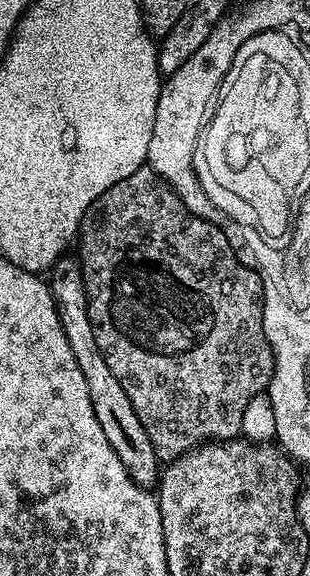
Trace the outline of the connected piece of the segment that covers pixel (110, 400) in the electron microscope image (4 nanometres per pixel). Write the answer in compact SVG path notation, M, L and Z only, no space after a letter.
M77 257L59 258L48 271L48 285L56 304L56 312L60 316L64 336L68 336L68 344L72 347L72 354L76 356L76 364L80 364L80 372L84 372L84 380L88 383L88 396L92 396L92 412L96 412L96 420L100 420L100 428L104 428L104 436L108 436L108 444L112 444L112 452L120 456L120 464L124 464L128 476L132 476L135 484L147 488L157 487L160 481L160 460L156 456L156 448L152 448L152 440L148 440L148 432L144 432L144 424L140 424L140 416L136 416L132 400L128 400L124 388L120 388L120 380L112 376L112 368L108 368L108 363L96 344L92 320L88 320L82 264Z

